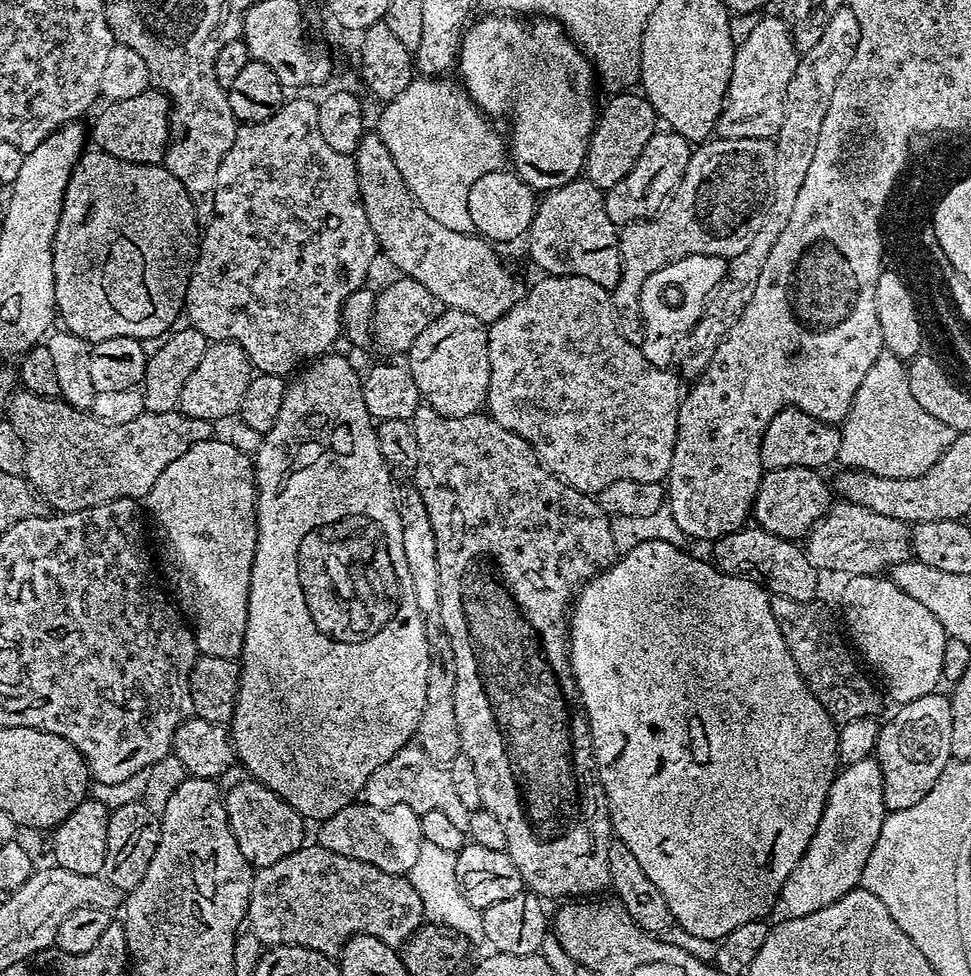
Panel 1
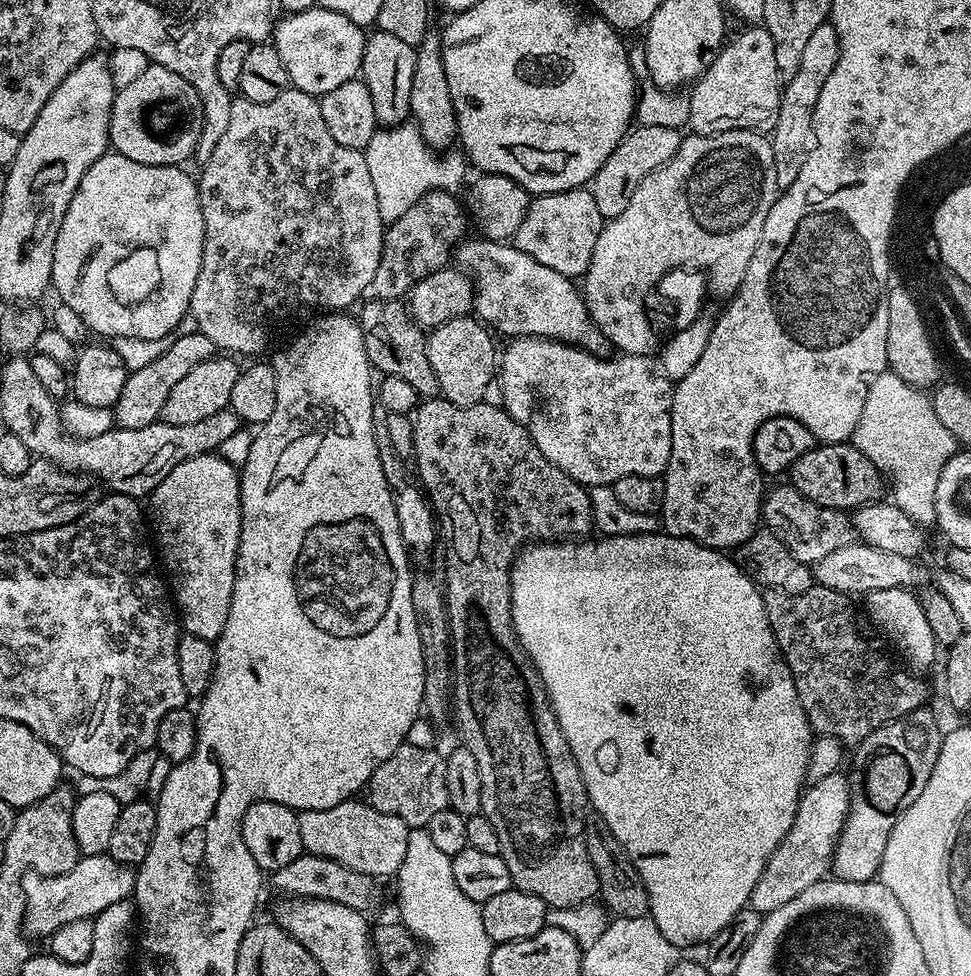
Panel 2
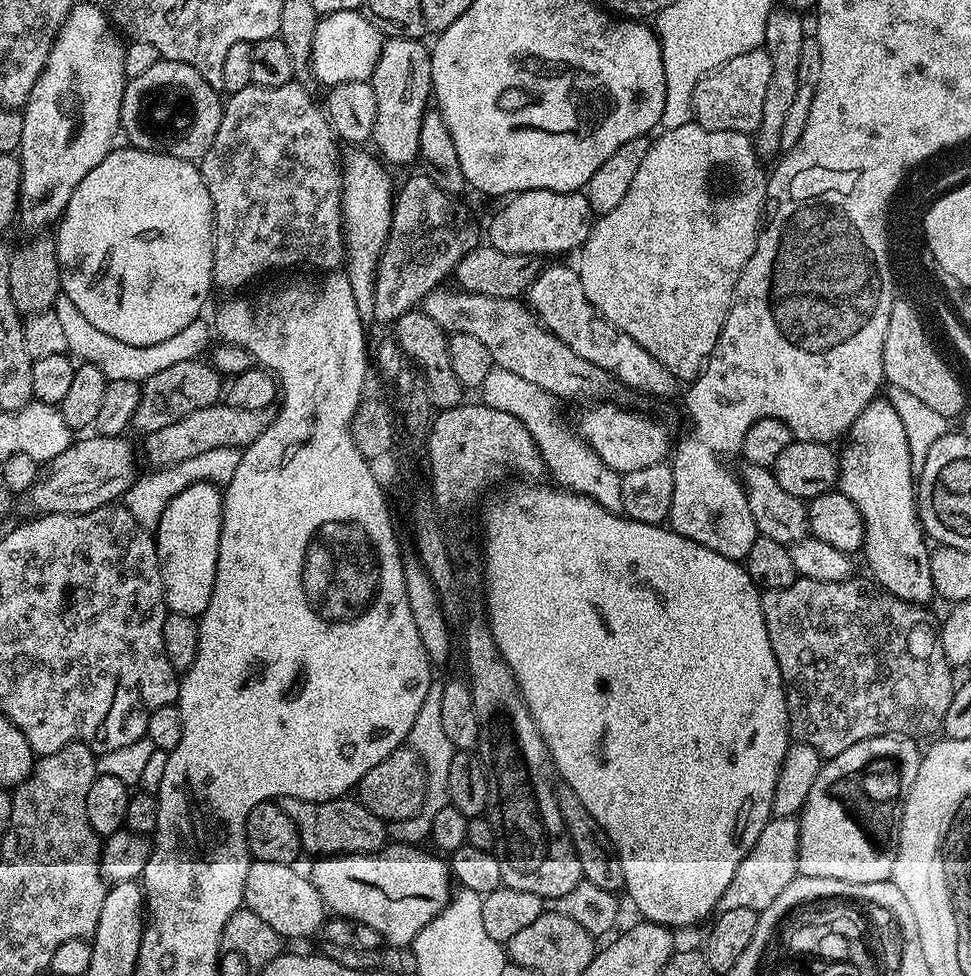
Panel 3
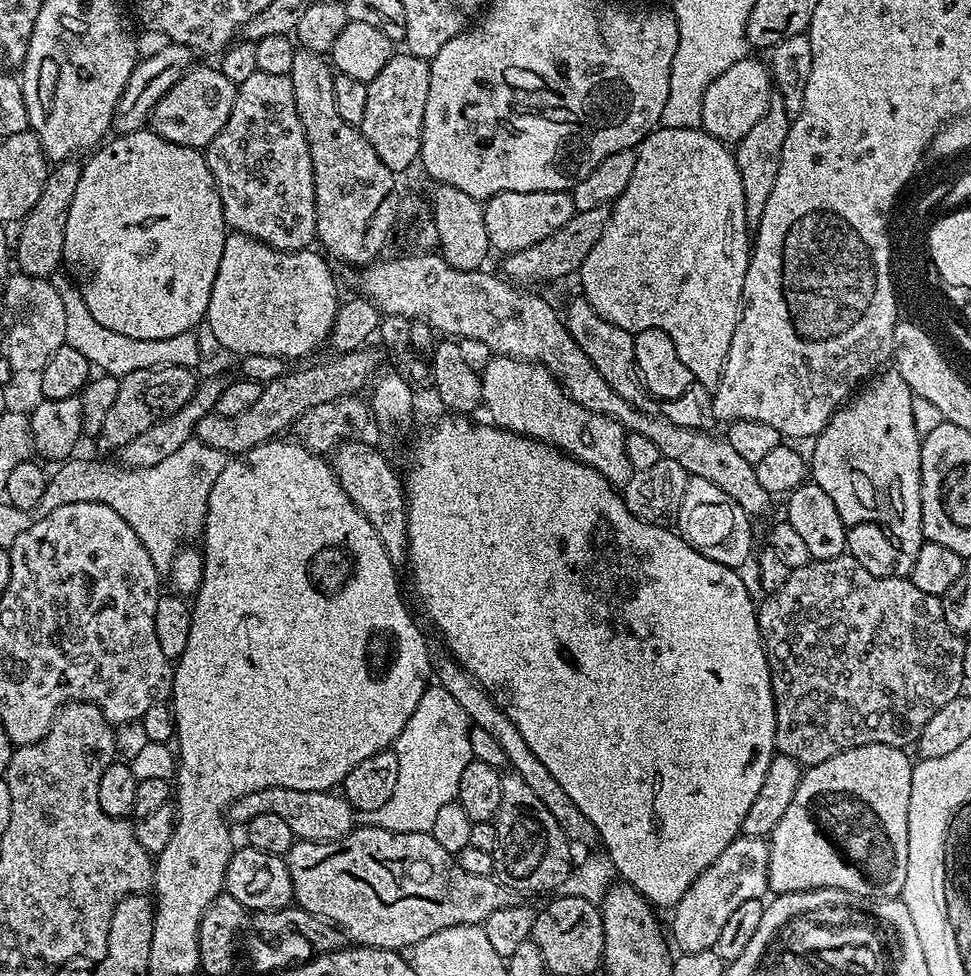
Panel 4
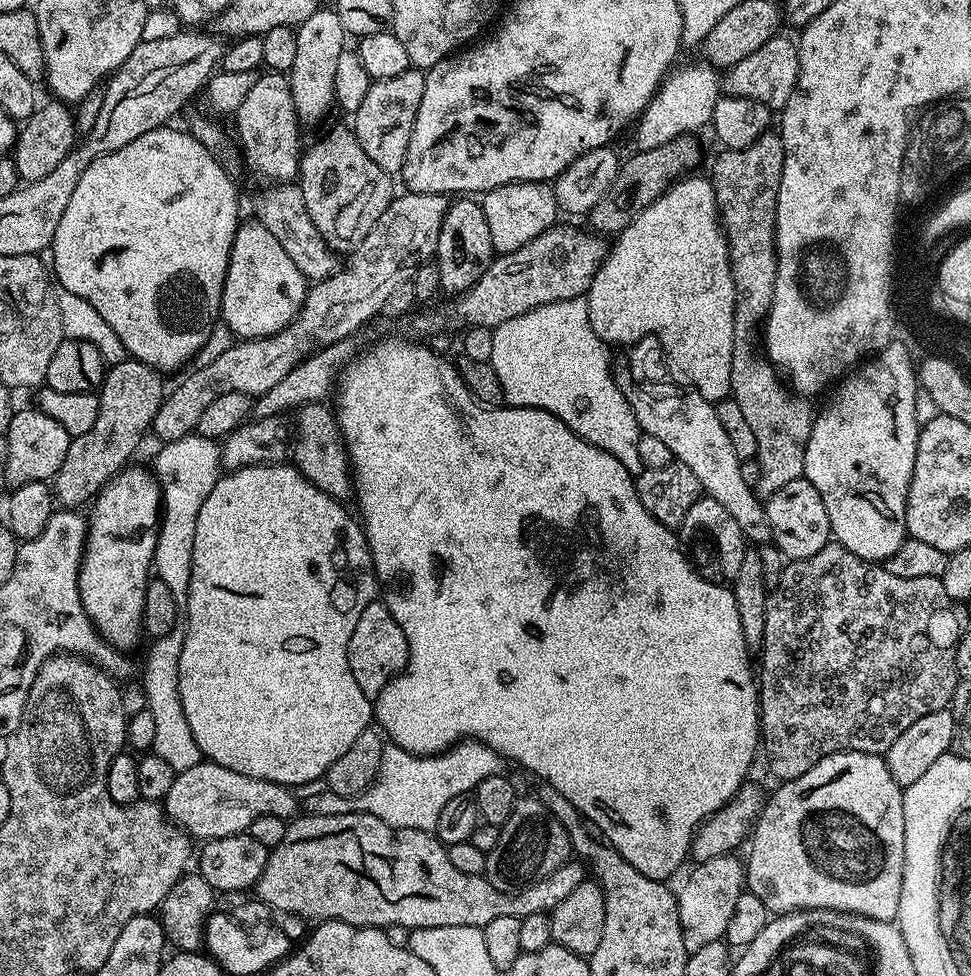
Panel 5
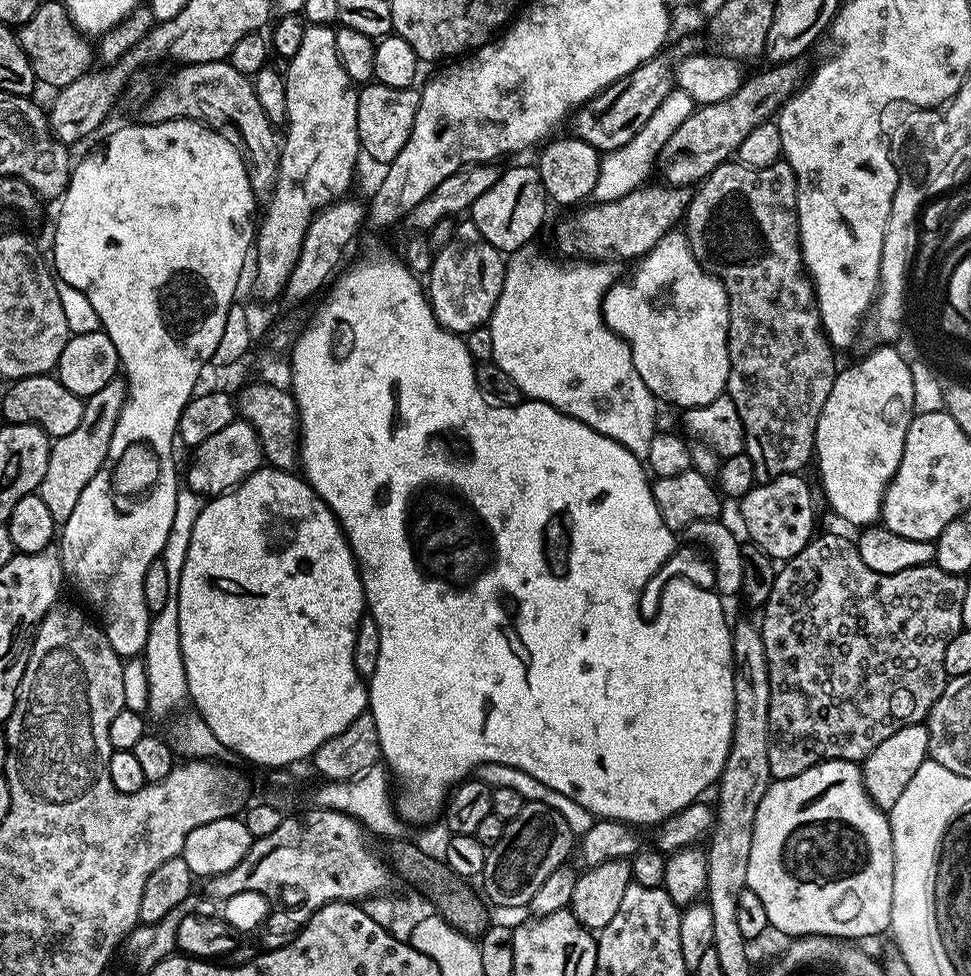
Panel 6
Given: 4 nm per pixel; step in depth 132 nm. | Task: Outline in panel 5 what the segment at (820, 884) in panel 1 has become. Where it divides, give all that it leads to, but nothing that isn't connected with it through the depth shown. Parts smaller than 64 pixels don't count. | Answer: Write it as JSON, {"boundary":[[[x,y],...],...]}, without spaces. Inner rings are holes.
{"boundary":[[[733,854],[722,858],[710,858],[710,862],[702,862],[693,867],[688,881],[678,888],[676,901],[678,902],[678,918],[682,922],[682,942],[686,942],[686,950],[692,953],[694,950],[702,950],[706,942],[724,940],[724,931],[734,915],[734,906],[738,903],[741,892],[746,888],[746,864],[739,855]]]}

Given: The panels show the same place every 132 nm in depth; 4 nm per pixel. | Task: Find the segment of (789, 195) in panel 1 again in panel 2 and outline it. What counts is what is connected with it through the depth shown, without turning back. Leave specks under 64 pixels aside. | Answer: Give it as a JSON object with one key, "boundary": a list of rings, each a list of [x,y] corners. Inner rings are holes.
{"boundary":[[[830,22],[818,26],[802,53],[802,62],[798,65],[798,74],[783,85],[778,106],[778,122],[772,128],[770,139],[774,150],[774,178],[777,189],[789,188],[802,171],[802,162],[810,154],[813,146],[812,119],[814,106],[818,106],[818,94],[822,94],[822,86],[826,78],[830,78],[830,70],[834,70],[834,62],[838,62],[840,43],[838,34]]]}

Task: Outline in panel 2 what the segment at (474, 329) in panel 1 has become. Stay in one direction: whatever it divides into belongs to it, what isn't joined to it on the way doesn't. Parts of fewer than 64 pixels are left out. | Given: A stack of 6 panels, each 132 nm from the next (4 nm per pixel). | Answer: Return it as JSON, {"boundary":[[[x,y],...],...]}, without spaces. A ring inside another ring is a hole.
{"boundary":[[[469,314],[466,316],[459,316],[458,318],[450,318],[450,322],[442,322],[442,326],[433,328],[427,333],[427,338],[426,358],[430,358],[430,366],[434,368],[434,374],[438,378],[438,386],[440,387],[439,395],[445,400],[454,402],[454,406],[474,406],[475,404],[481,403],[486,394],[486,386],[490,386],[494,383],[494,377],[498,372],[498,344],[496,348],[495,342],[492,341],[492,339],[494,339],[493,333],[489,331],[475,315]]]}

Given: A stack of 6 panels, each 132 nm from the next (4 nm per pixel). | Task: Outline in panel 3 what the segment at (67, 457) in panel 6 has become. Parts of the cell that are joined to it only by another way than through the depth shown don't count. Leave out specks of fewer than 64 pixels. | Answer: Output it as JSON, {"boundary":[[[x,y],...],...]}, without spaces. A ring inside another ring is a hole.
{"boundary":[[[203,359],[177,362],[176,365],[169,366],[166,370],[160,371],[159,374],[154,374],[154,378],[140,384],[140,401],[131,427],[137,428],[140,434],[147,434],[154,430],[162,430],[162,426],[171,426],[174,422],[178,422],[178,418],[186,418],[186,414],[192,413],[193,410],[202,410],[202,406],[219,404],[222,400],[222,384],[220,388],[220,383],[222,383],[220,373],[212,367],[211,363],[205,362]]]}

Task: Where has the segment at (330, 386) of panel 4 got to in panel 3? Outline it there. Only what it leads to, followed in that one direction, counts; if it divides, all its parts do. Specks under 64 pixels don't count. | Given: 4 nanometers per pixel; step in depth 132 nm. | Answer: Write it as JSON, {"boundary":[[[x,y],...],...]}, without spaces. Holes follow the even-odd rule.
{"boundary":[[[221,402],[219,404],[211,404],[210,406],[202,406],[202,410],[193,410],[192,413],[186,414],[186,418],[178,418],[178,422],[174,422],[171,426],[162,426],[162,430],[154,430],[153,432],[147,433],[143,437],[144,440],[144,452],[142,448],[142,456],[152,463],[151,467],[153,469],[157,468],[169,468],[172,464],[177,464],[178,462],[186,462],[186,458],[195,458],[197,454],[202,454],[205,450],[214,450],[217,446],[230,446],[231,448],[239,448],[241,450],[249,448],[251,444],[254,443],[262,435],[262,430],[266,430],[266,426],[270,426],[274,412],[272,408],[267,408],[266,410],[238,410],[238,406],[230,406],[227,402]]]}

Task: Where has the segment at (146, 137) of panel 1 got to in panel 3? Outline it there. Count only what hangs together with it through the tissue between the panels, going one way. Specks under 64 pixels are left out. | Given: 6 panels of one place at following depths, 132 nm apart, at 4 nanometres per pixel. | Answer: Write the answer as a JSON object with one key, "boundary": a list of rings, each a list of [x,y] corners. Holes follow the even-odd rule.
{"boundary":[[[161,59],[124,86],[120,124],[127,143],[147,152],[199,161],[221,125],[223,99],[215,85],[184,62]]]}

